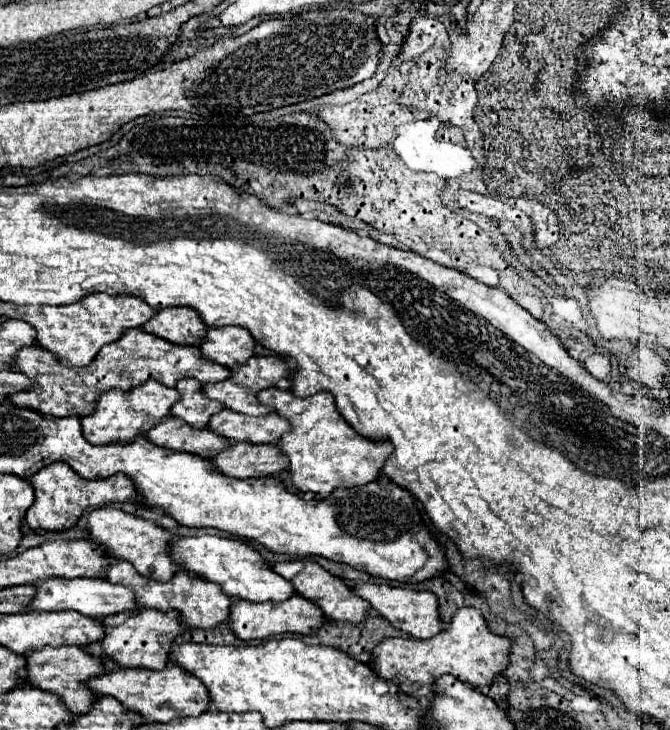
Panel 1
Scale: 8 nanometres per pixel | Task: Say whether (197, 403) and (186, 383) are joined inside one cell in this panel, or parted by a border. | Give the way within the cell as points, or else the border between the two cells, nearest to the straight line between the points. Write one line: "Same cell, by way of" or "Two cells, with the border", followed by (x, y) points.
Same cell, by way of (192, 403)

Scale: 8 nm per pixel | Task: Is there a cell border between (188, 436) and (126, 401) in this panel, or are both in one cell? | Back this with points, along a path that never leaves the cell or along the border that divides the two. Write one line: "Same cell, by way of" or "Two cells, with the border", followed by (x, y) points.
Two cells, with the border (144, 435), (145, 432), (148, 432), (148, 429), (155, 427), (170, 415)

